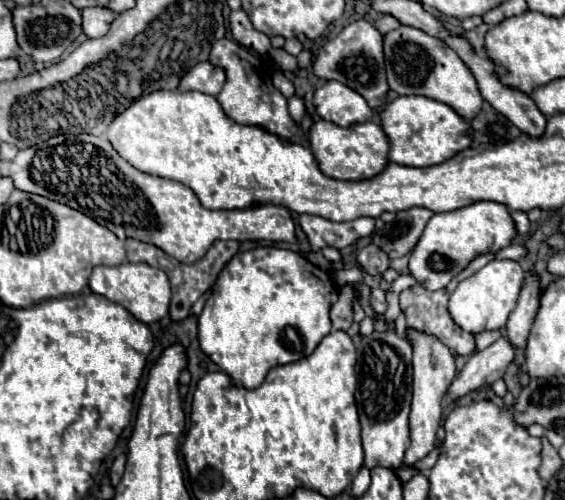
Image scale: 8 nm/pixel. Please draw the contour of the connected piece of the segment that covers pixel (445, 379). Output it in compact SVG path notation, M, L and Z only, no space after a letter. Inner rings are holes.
M406 327L406 337L412 345L412 377L414 377L414 399L412 399L412 411L410 411L410 447L404 455L404 465L414 465L418 459L426 457L434 445L436 445L436 431L442 419L442 397L446 395L454 375L454 355L450 349L440 343L434 335L416 331L412 327Z

